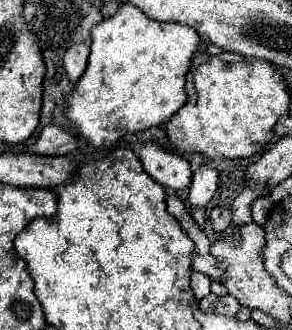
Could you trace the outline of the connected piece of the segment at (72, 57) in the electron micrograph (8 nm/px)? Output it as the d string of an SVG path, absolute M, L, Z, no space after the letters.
M77 43L67 49L67 53L63 57L63 67L65 67L71 83L75 83L85 73L87 57L89 57L89 47L85 43Z

